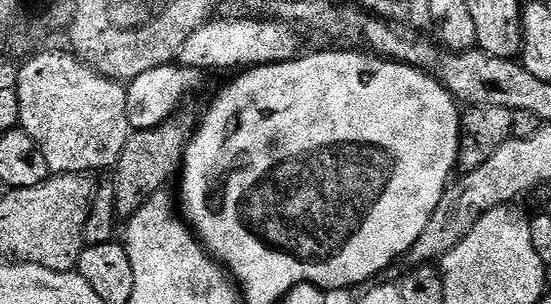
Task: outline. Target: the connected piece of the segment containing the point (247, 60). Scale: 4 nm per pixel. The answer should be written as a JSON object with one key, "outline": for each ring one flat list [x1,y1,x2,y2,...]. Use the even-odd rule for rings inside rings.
{"outline":[[212,18,206,24,193,30,185,44,181,46,178,63,185,68,235,68,246,70,260,68,263,64,280,64,286,60,297,60,300,33,284,20,274,18,238,18,239,20,219,20]]}

